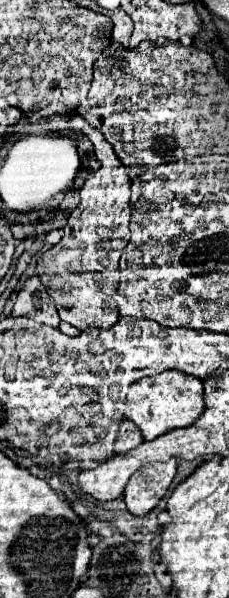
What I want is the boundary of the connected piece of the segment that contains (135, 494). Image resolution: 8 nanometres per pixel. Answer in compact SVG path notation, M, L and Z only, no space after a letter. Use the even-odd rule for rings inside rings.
M175 458L169 462L151 462L129 480L123 498L133 516L145 516L159 504L177 474L177 464L179 460Z

